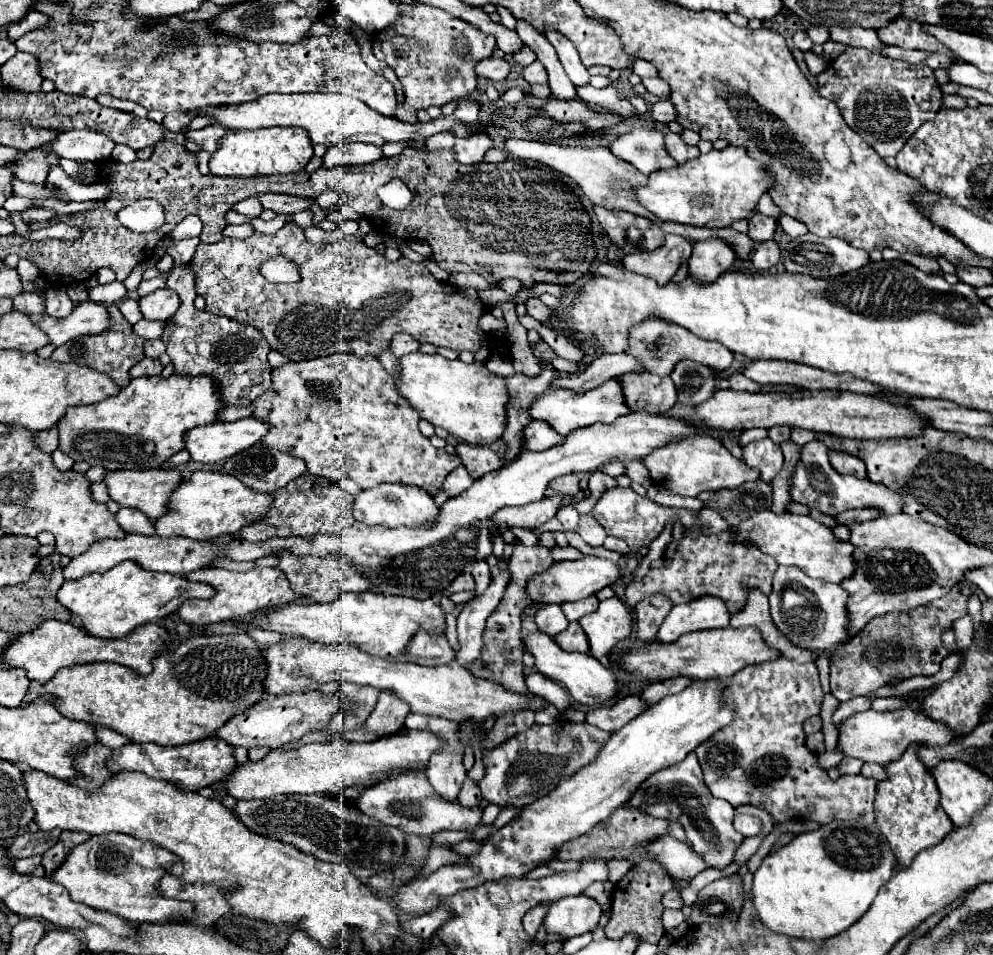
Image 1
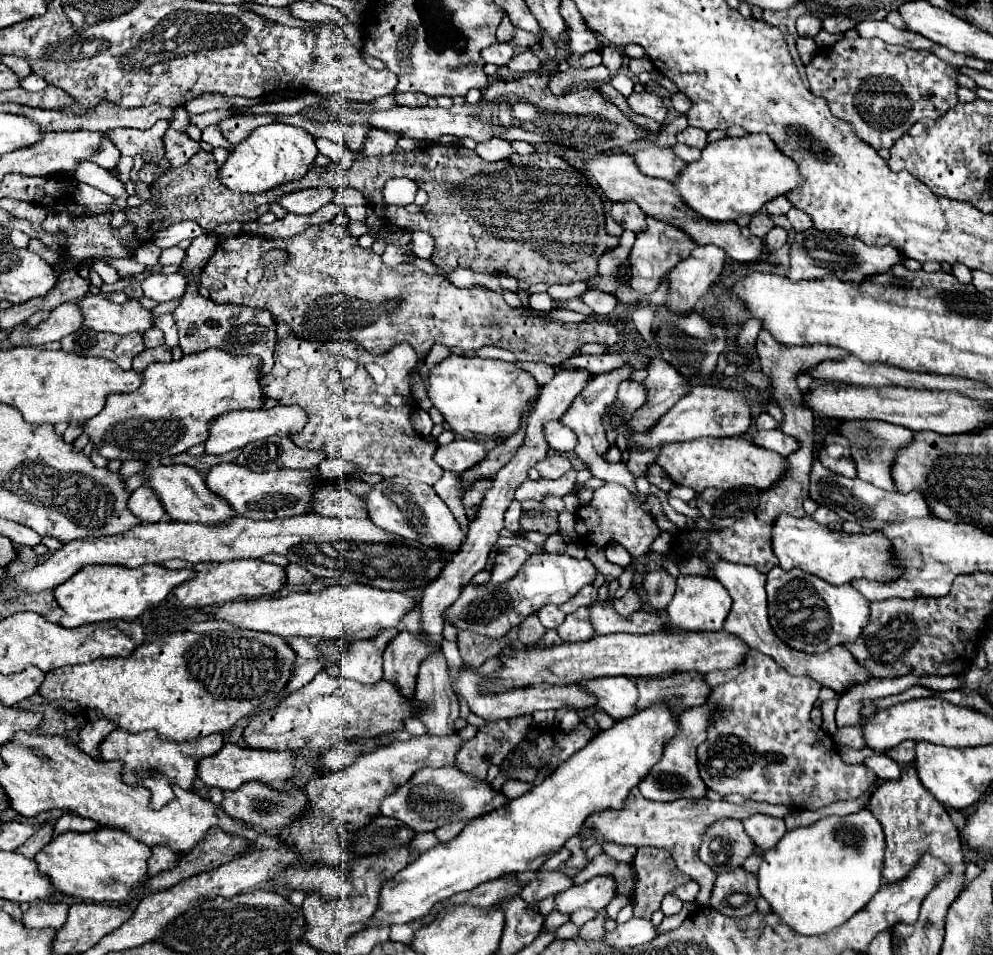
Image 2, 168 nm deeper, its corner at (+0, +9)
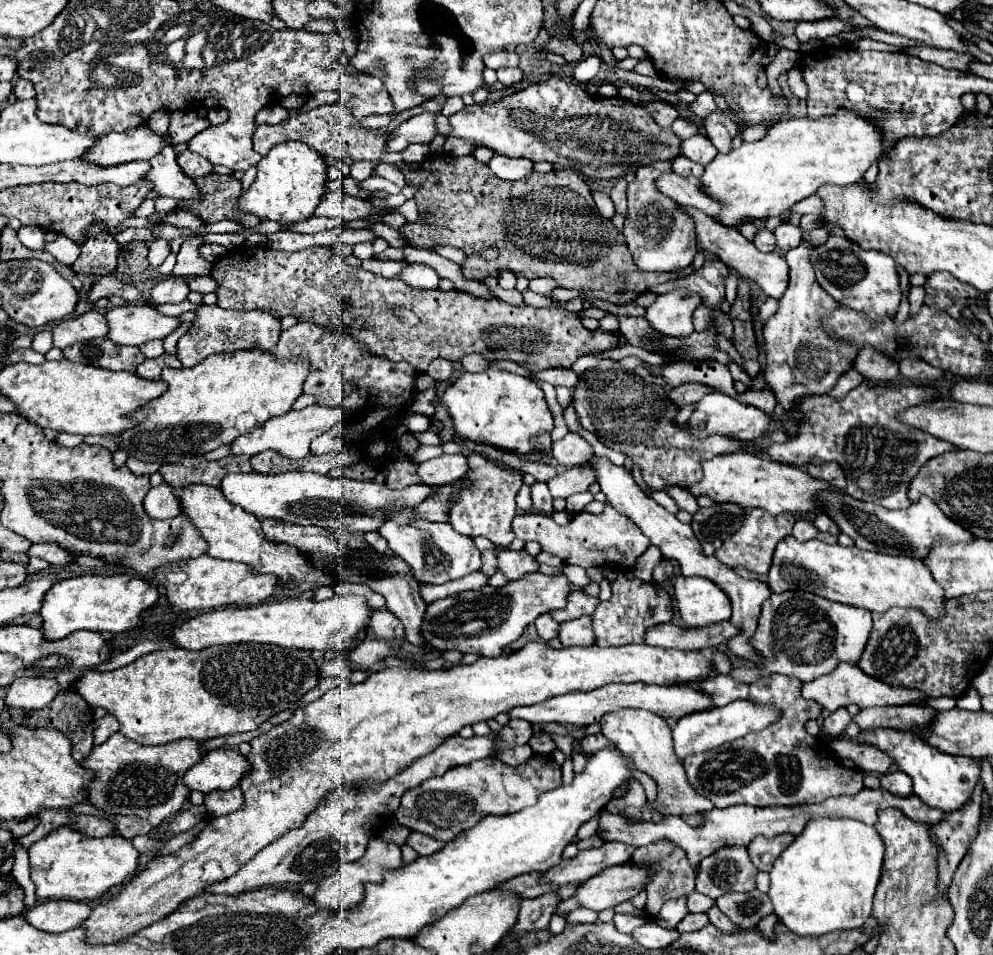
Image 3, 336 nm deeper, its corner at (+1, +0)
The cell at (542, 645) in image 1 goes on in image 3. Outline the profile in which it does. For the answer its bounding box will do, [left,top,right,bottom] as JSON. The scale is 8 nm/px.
[601,708,715,826]

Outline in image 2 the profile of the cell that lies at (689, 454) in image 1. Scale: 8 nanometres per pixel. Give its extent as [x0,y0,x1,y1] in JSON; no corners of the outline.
[656,437,784,493]

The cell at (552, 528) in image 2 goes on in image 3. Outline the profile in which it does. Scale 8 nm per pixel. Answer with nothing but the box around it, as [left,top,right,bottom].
[513,506,651,570]

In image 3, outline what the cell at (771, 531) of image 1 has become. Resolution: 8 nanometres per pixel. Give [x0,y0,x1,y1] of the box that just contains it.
[767,536,945,618]

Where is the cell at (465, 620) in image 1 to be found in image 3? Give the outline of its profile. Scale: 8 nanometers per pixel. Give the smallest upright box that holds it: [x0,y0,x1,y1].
[497,550,539,580]

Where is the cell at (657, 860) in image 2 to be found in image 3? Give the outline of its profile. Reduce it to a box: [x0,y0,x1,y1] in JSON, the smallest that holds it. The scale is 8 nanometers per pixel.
[633,840,695,916]

